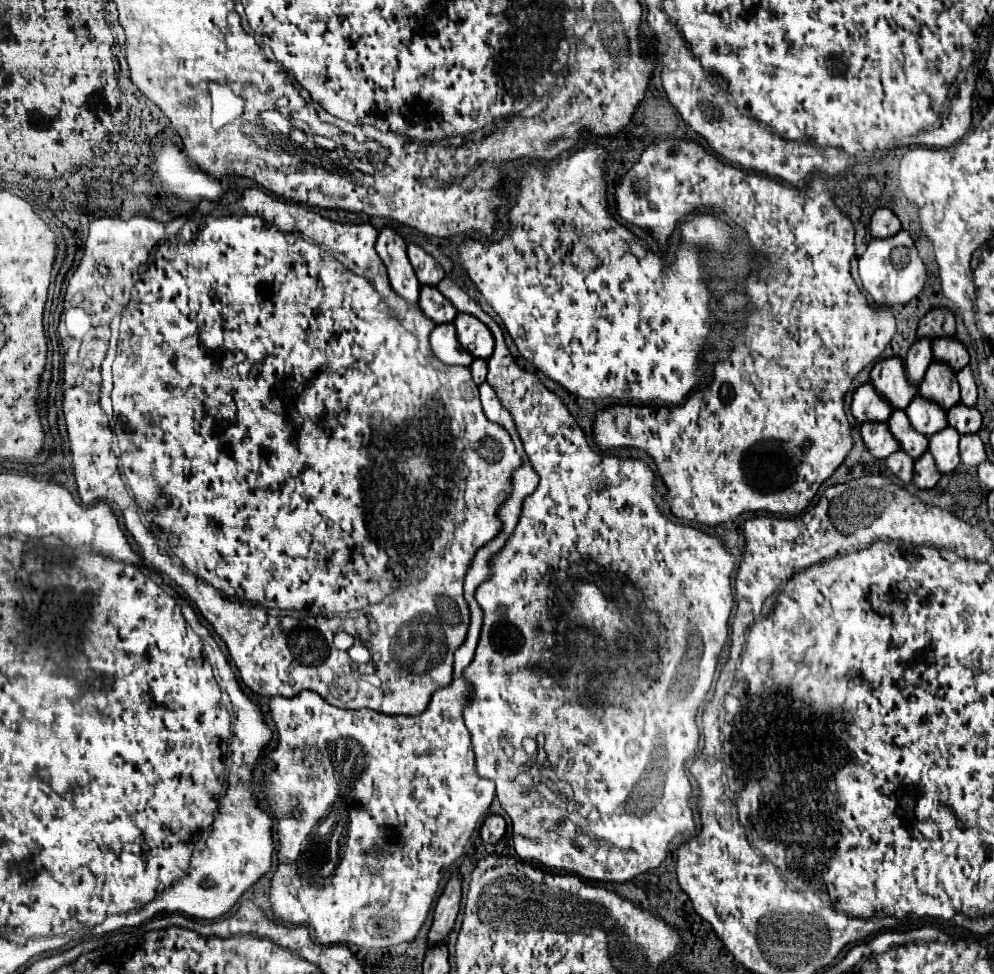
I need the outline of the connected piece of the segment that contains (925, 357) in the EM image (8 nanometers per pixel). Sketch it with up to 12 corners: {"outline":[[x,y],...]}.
{"outline":[[918,338],[906,356],[906,370],[920,384],[930,366],[932,340]]}

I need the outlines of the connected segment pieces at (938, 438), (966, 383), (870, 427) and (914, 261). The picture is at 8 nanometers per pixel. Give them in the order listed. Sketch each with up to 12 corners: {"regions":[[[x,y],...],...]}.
{"regions":[[[956,428],[932,434],[928,452],[942,474],[960,464]],[[964,366],[956,376],[962,402],[974,406],[978,398],[972,368]],[[864,422],[862,440],[876,458],[900,450],[888,422]],[[912,236],[874,238],[860,280],[878,304],[920,294],[926,266]]]}

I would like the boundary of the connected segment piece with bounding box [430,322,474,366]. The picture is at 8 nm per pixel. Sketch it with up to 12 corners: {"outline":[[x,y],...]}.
{"outline":[[454,324],[430,334],[432,352],[444,364],[470,366],[474,356],[460,348]]}

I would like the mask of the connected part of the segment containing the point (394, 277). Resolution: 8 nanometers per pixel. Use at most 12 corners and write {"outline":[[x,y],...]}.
{"outline":[[384,228],[376,252],[392,288],[418,302],[420,282],[400,234]]}

